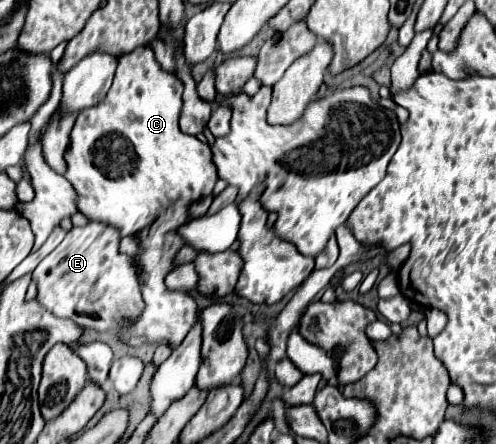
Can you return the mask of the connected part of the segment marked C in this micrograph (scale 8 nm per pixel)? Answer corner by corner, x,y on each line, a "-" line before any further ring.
148,45
136,47
134,51
130,51
130,53
126,53
126,55
122,55
122,57
118,59
118,69
115,71
112,87
108,89
106,97
104,97
98,105
80,111
80,115
78,115
78,119
76,119
76,125
74,125
74,129
72,129
72,135
70,135
70,145
68,145
66,153
64,153
64,161
66,161
66,173
64,173
64,177
70,181
70,185
72,185
74,191
78,193
78,197
76,197
76,209
78,209
82,215
86,215
88,219
102,219
102,221
114,225
114,227
120,231
120,237
128,237
128,235
138,237
140,253
134,255
132,259
134,259
134,263
140,267
140,291
142,291
144,309
142,309
142,313
132,321
130,329
122,329
122,331
118,333
118,339
120,339
122,343
130,345
130,347
140,347
140,345
144,345
144,343
162,343
162,341
166,341
170,347
178,347
180,341
182,341
182,337
186,337
186,333
190,331
190,325
194,325
194,317
196,317
196,313
198,313
198,305
196,305
194,297
192,297
188,291
174,291
174,293
170,293
170,291
166,289
166,285
164,285
164,279
166,279
166,275
176,267
176,265
174,265
176,253
186,245
186,241
178,235
178,229
180,229
184,223
188,223
188,219
190,219
190,217
188,217
188,207
190,207
194,201
198,201
200,197
206,197
206,195
212,193
214,183
218,181
218,175
216,175
216,165
212,163
212,151
210,151
210,147
208,147
206,143
198,141
194,135
186,135
186,133
182,133
182,131
178,129
178,111
180,111
180,109
182,109
182,81
178,81
176,75
166,73
166,71
162,71
162,69
158,67
158,63
154,61
154,53
152,53
152,49
150,49

